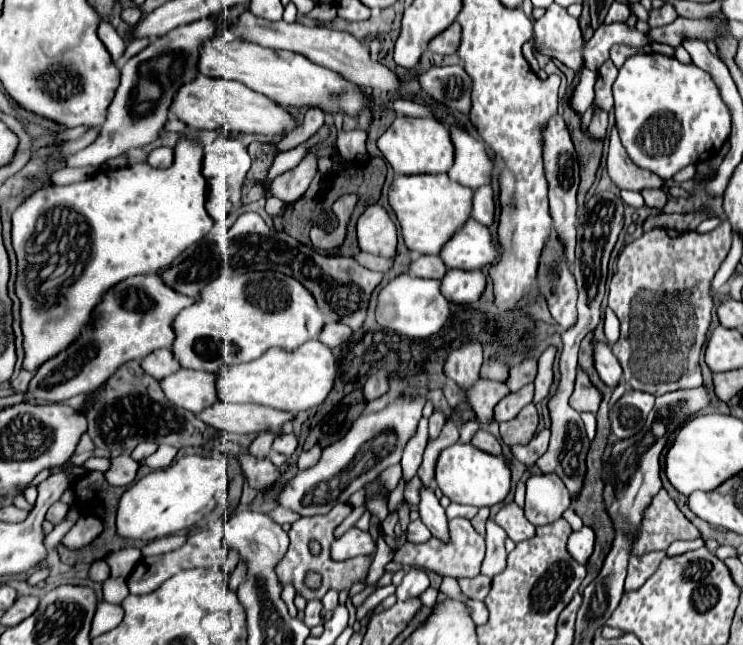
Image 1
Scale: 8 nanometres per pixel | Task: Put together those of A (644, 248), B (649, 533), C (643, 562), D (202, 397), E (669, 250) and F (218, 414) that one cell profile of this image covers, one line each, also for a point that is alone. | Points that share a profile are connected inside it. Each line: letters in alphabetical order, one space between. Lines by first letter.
A E
B
C
D
F

